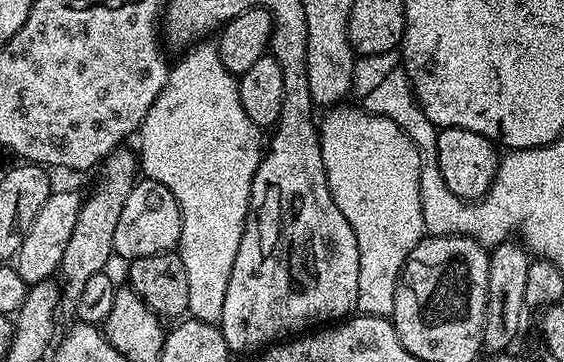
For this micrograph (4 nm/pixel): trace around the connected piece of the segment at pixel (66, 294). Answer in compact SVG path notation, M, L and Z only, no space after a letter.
M129 147L115 148L100 165L102 181L83 199L80 214L76 218L76 227L72 230L72 238L68 238L68 246L64 249L64 258L60 269L60 304L63 309L73 309L80 298L88 278L92 274L107 271L106 263L114 256L112 238L116 235L116 221L124 211L124 202L128 194L132 194L132 186L140 176L140 160Z

